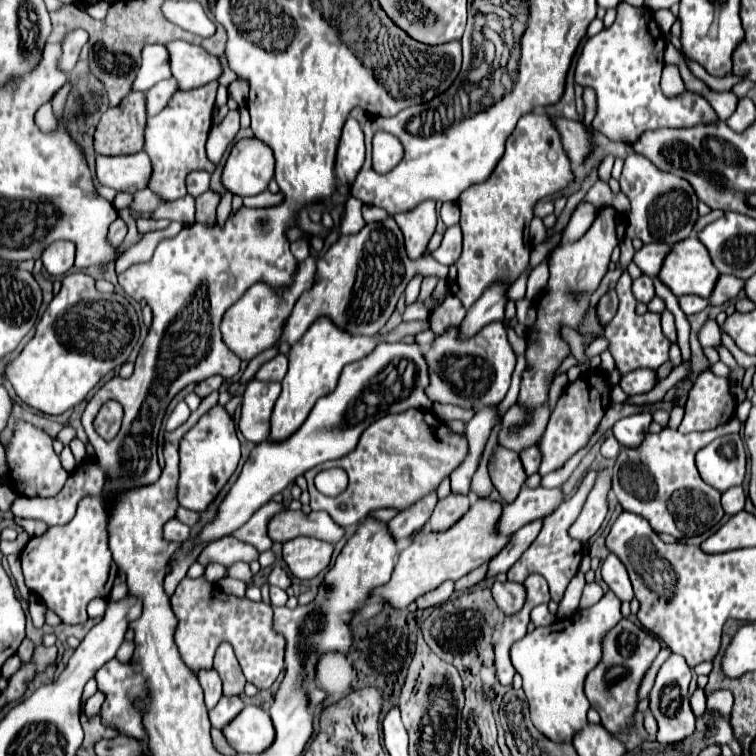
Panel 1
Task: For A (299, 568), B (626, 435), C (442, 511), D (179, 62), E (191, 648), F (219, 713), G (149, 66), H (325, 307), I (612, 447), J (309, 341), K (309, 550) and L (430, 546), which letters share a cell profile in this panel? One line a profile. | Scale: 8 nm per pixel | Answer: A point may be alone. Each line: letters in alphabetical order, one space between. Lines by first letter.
A K
B
C
D
E
F
G
H
I
J
L

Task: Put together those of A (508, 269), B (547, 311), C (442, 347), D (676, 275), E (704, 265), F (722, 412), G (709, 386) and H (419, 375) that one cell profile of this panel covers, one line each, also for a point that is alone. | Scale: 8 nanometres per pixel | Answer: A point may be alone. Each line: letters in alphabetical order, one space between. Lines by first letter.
A
B
C
D E
F G
H

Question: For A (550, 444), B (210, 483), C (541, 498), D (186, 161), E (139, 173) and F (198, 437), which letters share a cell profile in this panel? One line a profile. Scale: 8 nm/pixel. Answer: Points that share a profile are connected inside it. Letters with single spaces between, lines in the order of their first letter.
A
B F
C
D
E

